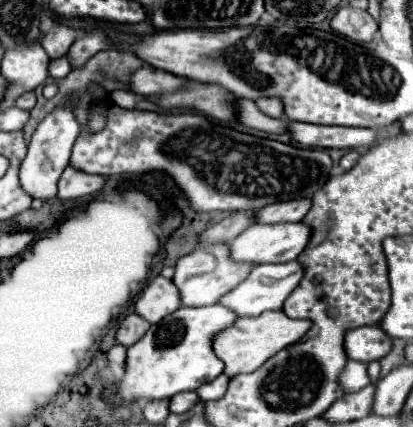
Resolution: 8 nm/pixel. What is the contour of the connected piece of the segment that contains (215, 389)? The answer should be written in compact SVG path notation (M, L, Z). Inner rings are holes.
M218 375L214 381L210 381L210 383L202 385L196 393L198 393L198 397L200 397L204 402L220 399L220 397L226 393L228 381L230 381L230 379L228 379L226 375Z

